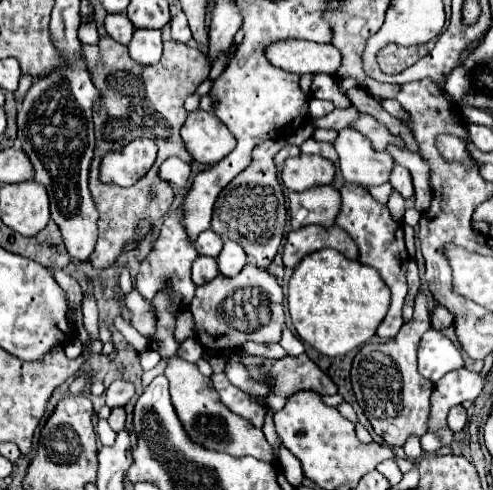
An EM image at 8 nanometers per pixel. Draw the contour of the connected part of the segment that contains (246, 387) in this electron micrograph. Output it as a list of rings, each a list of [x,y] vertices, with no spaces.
[[[232,360],[226,362],[224,374],[226,374],[228,380],[230,380],[234,386],[238,386],[240,390],[252,392],[252,394],[256,394],[256,396],[268,396],[268,388],[262,386],[262,384],[258,384],[258,382],[254,382],[254,380],[248,376],[246,368],[244,368],[240,362],[232,362]]]

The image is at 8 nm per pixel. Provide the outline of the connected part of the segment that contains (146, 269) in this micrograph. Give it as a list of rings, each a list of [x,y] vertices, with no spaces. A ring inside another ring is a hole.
[[[176,208],[174,212],[170,212],[170,214],[166,216],[164,226],[162,226],[162,230],[160,230],[160,236],[158,236],[158,240],[156,240],[152,252],[146,256],[146,260],[144,260],[142,266],[140,266],[140,272],[138,272],[138,276],[136,276],[136,290],[138,290],[146,300],[152,300],[154,294],[156,294],[164,284],[168,284],[168,286],[172,288],[172,292],[174,292],[174,302],[176,302],[176,306],[178,306],[178,308],[186,308],[186,306],[192,302],[194,290],[196,290],[196,286],[194,286],[194,282],[192,282],[192,278],[190,278],[190,266],[192,266],[192,262],[194,262],[194,258],[196,258],[198,254],[196,254],[194,244],[190,244],[190,240],[186,238],[180,220],[182,220],[182,210],[180,210],[180,208]]]

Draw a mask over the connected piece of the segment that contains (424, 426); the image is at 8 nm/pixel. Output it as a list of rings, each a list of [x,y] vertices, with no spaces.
[[[420,290],[416,294],[414,318],[406,322],[396,338],[378,344],[366,344],[354,358],[352,366],[352,388],[360,408],[364,410],[366,418],[370,420],[374,432],[388,444],[388,446],[402,446],[410,434],[424,436],[428,432],[430,420],[430,394],[434,384],[428,382],[416,366],[416,352],[422,334],[430,330],[430,312],[426,294]]]

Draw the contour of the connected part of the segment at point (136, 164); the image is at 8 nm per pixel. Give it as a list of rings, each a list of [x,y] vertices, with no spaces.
[[[136,138],[130,144],[110,150],[100,162],[100,180],[120,186],[138,182],[156,160],[156,142],[150,138]]]

